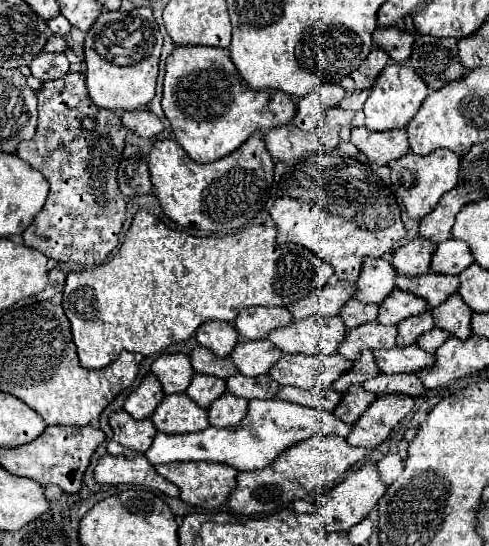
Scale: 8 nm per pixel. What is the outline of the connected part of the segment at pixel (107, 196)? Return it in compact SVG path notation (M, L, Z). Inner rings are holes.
M81 71L67 73L55 81L43 81L41 89L35 91L39 99L39 123L33 139L21 141L17 155L27 161L33 169L41 171L51 185L45 207L33 219L29 229L23 233L23 243L45 253L57 261L71 261L81 265L99 265L119 243L119 231L125 221L125 201L117 187L117 165L125 147L127 129L121 119L109 111L93 105L87 97L85 75Z

